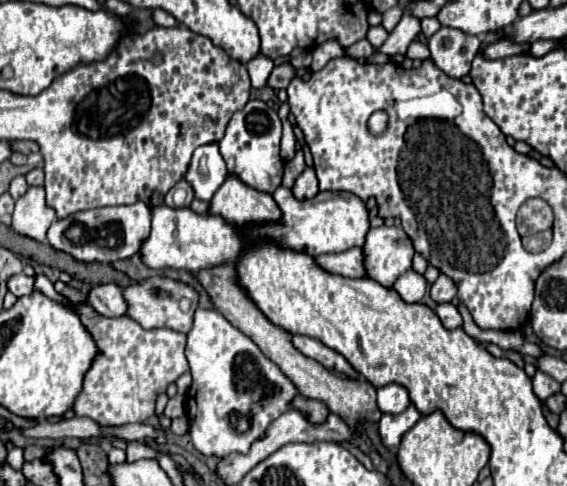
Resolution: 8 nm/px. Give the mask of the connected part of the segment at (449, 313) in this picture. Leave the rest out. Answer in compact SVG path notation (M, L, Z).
M438 303L434 311L446 329L456 329L462 325L462 315L452 303Z

